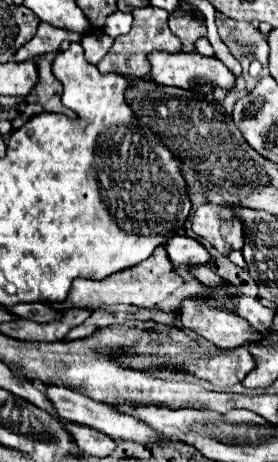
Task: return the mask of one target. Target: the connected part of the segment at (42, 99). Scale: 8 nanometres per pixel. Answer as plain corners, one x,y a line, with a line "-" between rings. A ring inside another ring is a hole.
40,55
34,59
36,69
38,69
38,83
32,89
32,97
36,99
36,103
40,103
46,111
50,113
64,113
68,117
76,117
70,109
66,109
60,101
60,91
62,91
62,83
54,77
52,73
52,63

